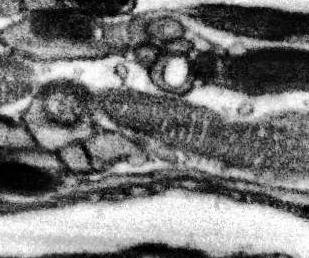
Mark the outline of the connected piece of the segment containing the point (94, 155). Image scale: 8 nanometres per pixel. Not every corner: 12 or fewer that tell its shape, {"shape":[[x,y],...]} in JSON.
{"shape":[[97,131],[83,143],[97,171],[113,159],[139,153],[119,133]]}

